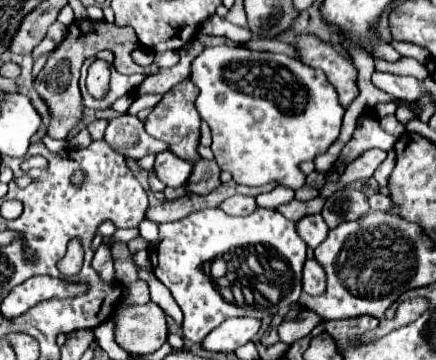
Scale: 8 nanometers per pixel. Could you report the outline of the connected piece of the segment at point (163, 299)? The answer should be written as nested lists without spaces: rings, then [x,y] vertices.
[[[137,268],[138,277],[149,285],[150,299],[157,303],[166,314],[170,315],[176,322],[183,322],[183,313],[173,299],[170,291],[162,284],[152,272]]]

